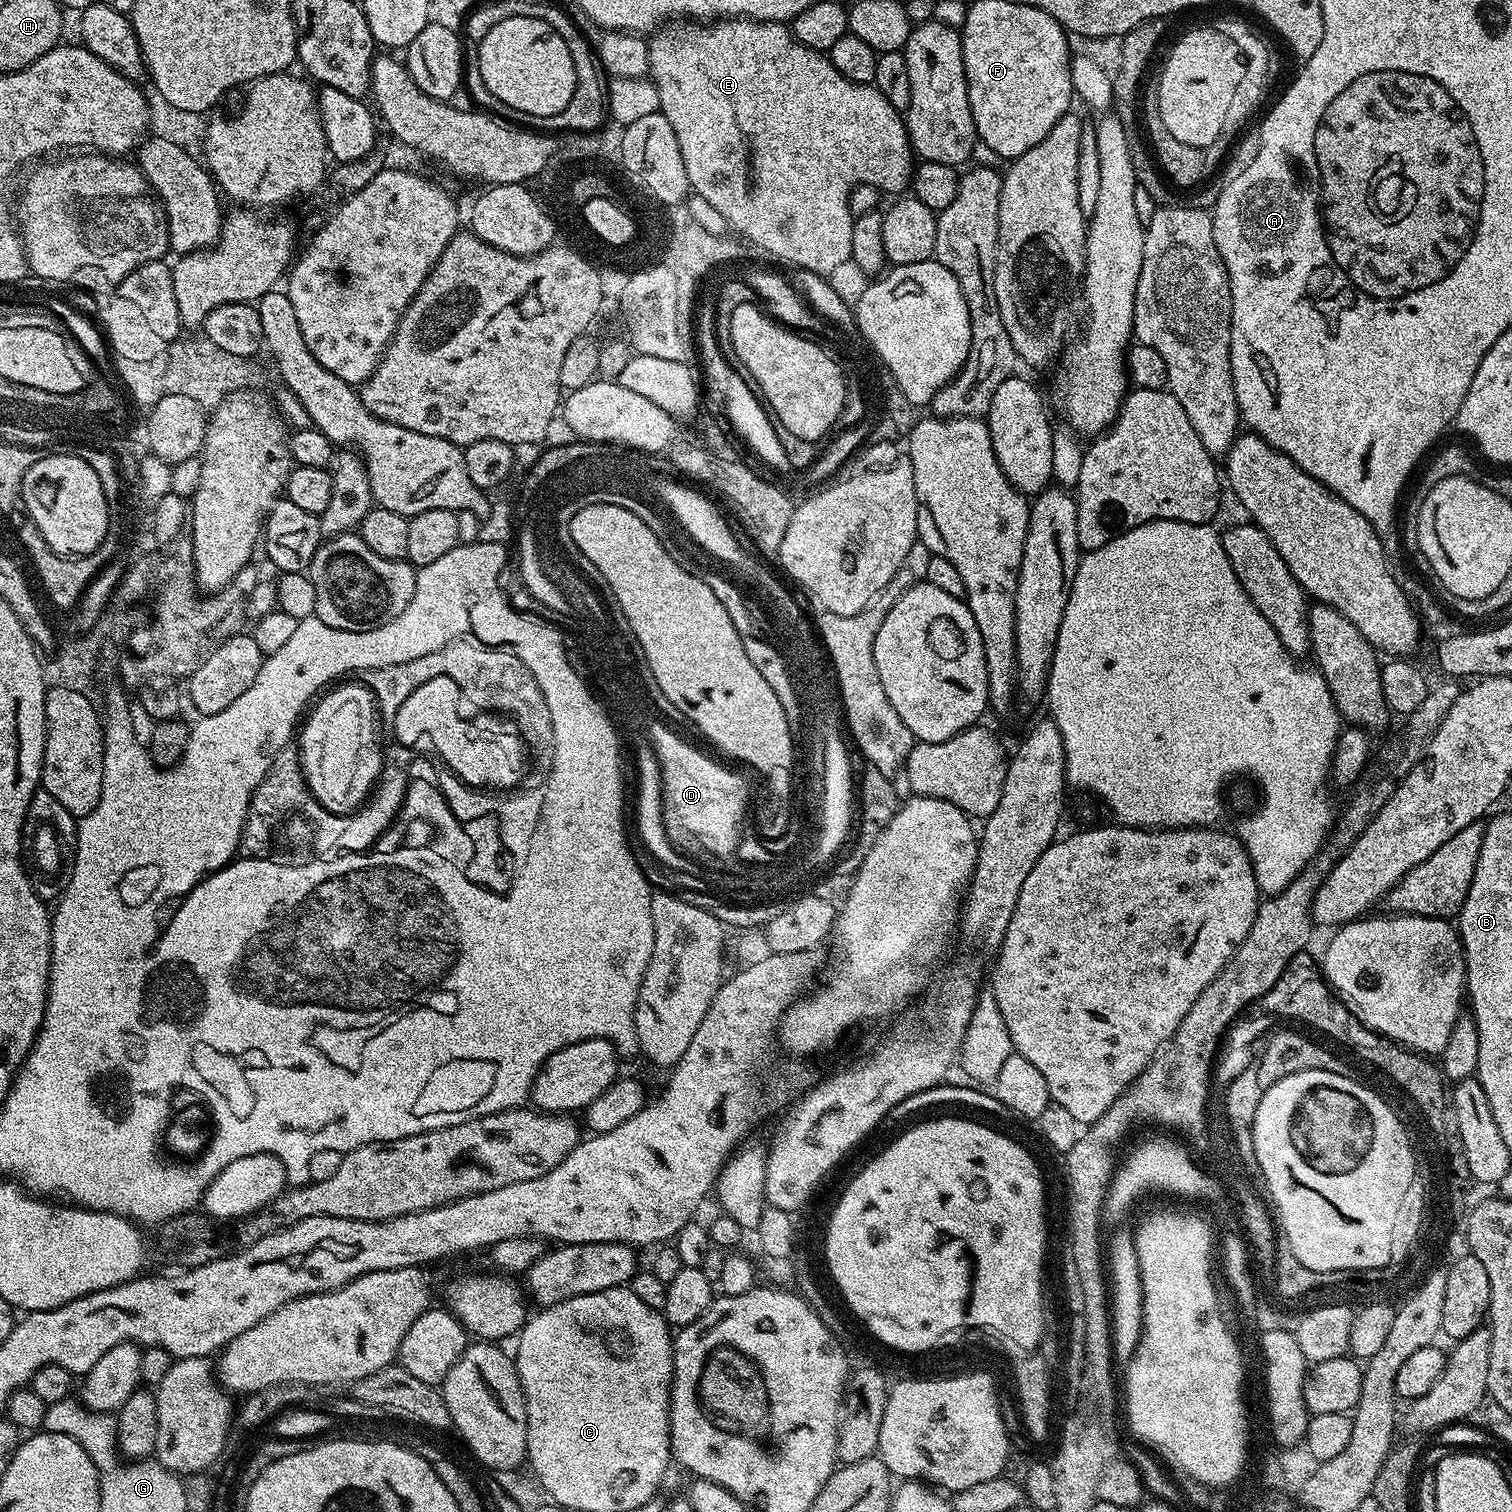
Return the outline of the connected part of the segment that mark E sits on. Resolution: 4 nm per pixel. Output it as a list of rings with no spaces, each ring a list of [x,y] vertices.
[[[729,18],[712,22],[669,22],[648,40],[650,79],[656,85],[660,99],[660,111],[670,118],[674,134],[678,138],[678,150],[682,150],[682,162],[686,162],[686,174],[691,191],[706,198],[722,218],[726,218],[729,229],[735,230],[745,241],[757,244],[764,252],[777,256],[780,260],[796,268],[805,268],[811,272],[832,274],[835,268],[846,265],[852,259],[850,234],[853,215],[848,199],[860,184],[869,184],[879,188],[881,193],[903,193],[909,187],[914,171],[914,153],[908,143],[908,126],[905,117],[882,98],[882,94],[872,84],[859,84],[834,70],[823,52],[802,46],[792,36],[787,23],[774,20],[745,20]]]

